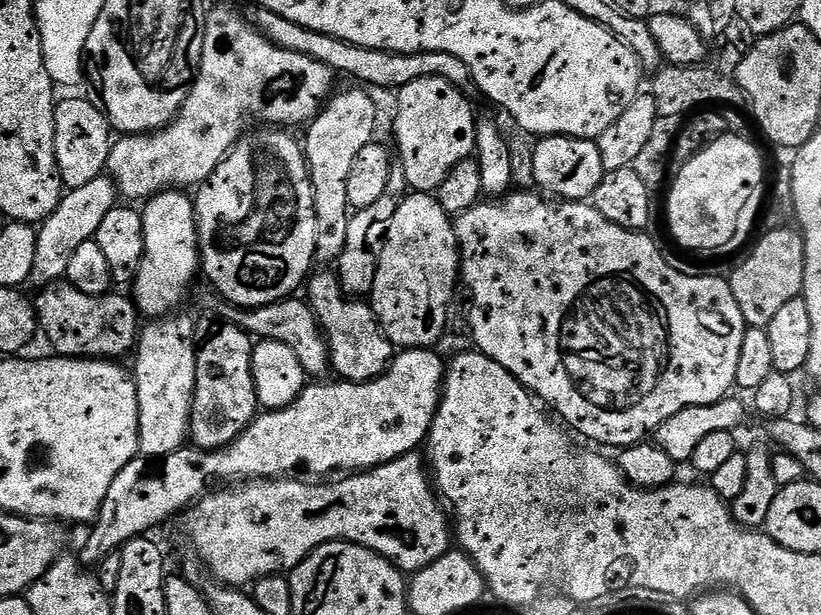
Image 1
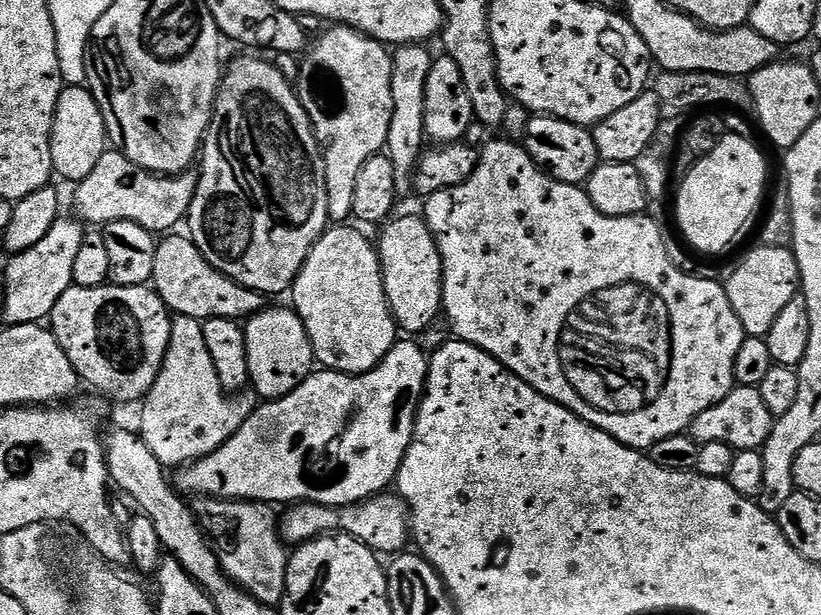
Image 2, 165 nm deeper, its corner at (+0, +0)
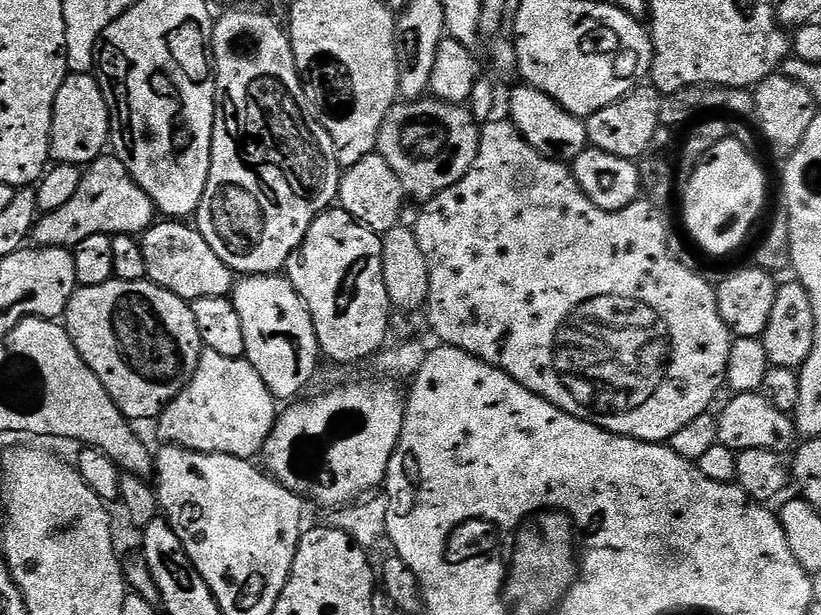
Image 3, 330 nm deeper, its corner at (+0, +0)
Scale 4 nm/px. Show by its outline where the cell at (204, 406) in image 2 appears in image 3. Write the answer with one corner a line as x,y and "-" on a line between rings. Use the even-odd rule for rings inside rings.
204,348
191,382
160,413
156,426
160,442
165,445
252,460
263,451
277,415
276,398
247,357
223,358

